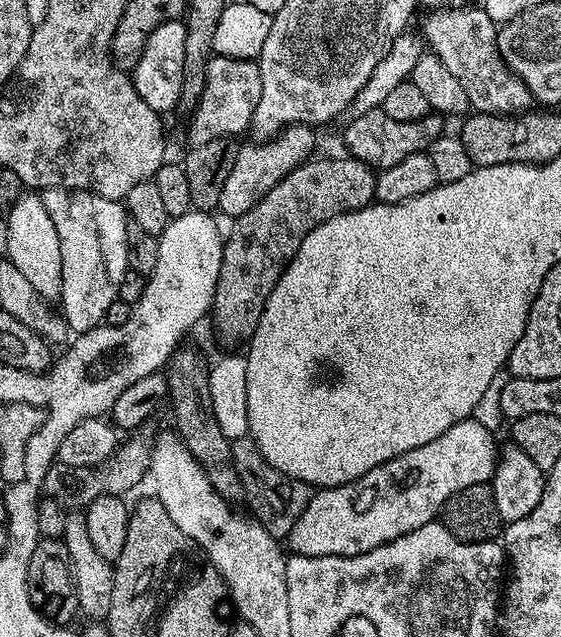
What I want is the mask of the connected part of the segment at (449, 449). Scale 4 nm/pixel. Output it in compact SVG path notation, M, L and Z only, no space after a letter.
M468 418L449 426L449 430L441 434L441 438L433 438L433 442L425 442L425 446L417 446L369 470L369 474L353 482L336 488L318 489L290 532L290 551L296 556L356 556L432 523L440 515L449 497L457 494L465 486L486 484L495 475L497 463L495 439L496 437L488 428L481 426L481 422Z

